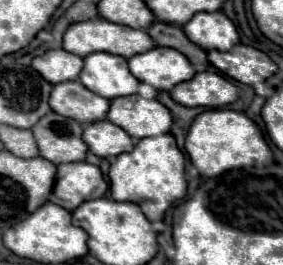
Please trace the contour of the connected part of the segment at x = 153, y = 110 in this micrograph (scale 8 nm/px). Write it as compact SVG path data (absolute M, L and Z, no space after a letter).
M140 95L112 99L108 121L126 129L134 139L162 135L172 127L170 111L158 99L144 99Z

